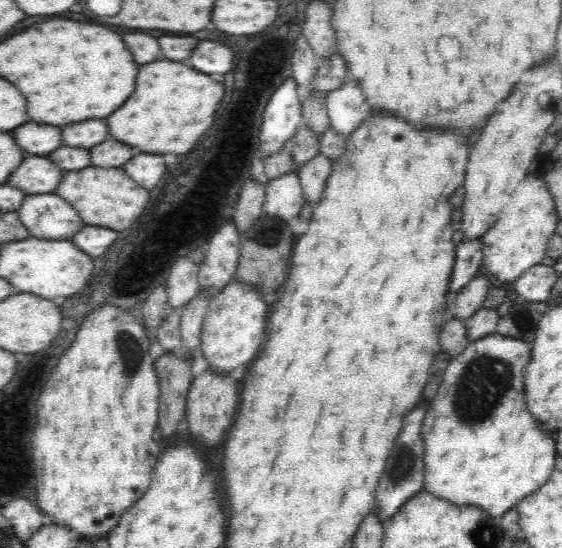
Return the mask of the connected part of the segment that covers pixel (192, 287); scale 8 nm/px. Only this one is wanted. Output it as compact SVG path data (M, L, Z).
M188 256L176 260L166 282L169 309L182 308L199 291L199 272L200 264L190 260Z

